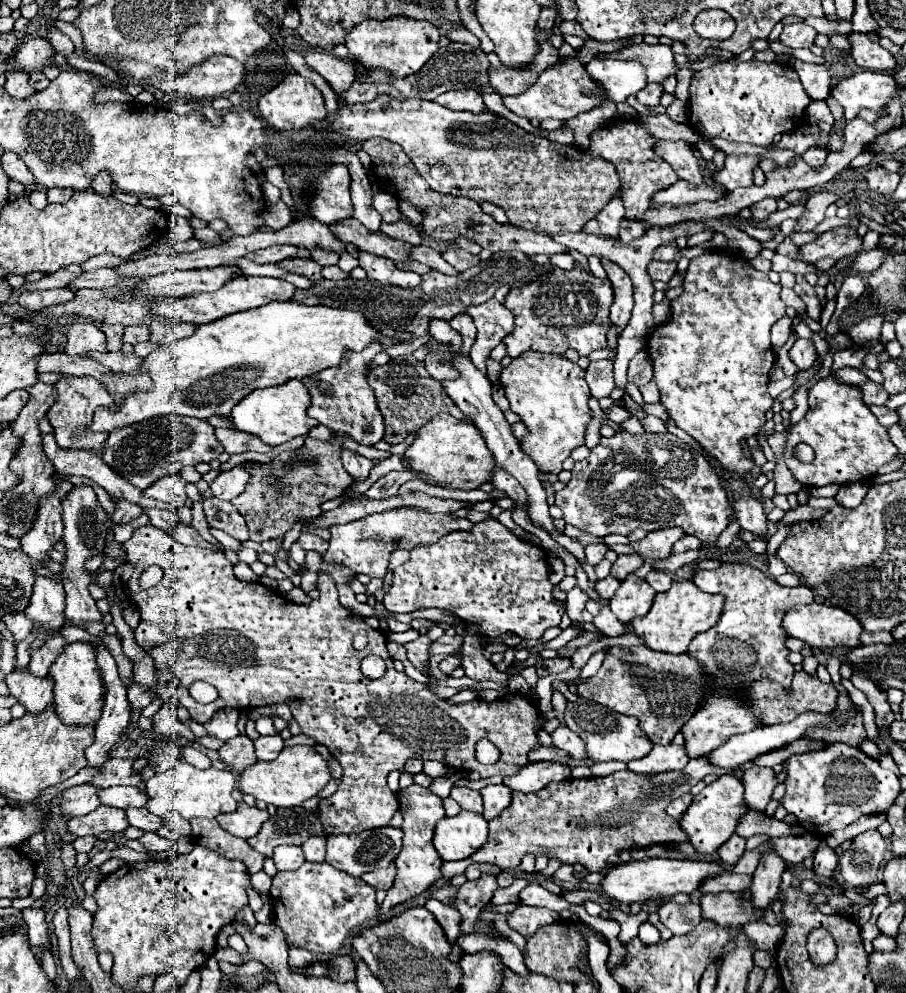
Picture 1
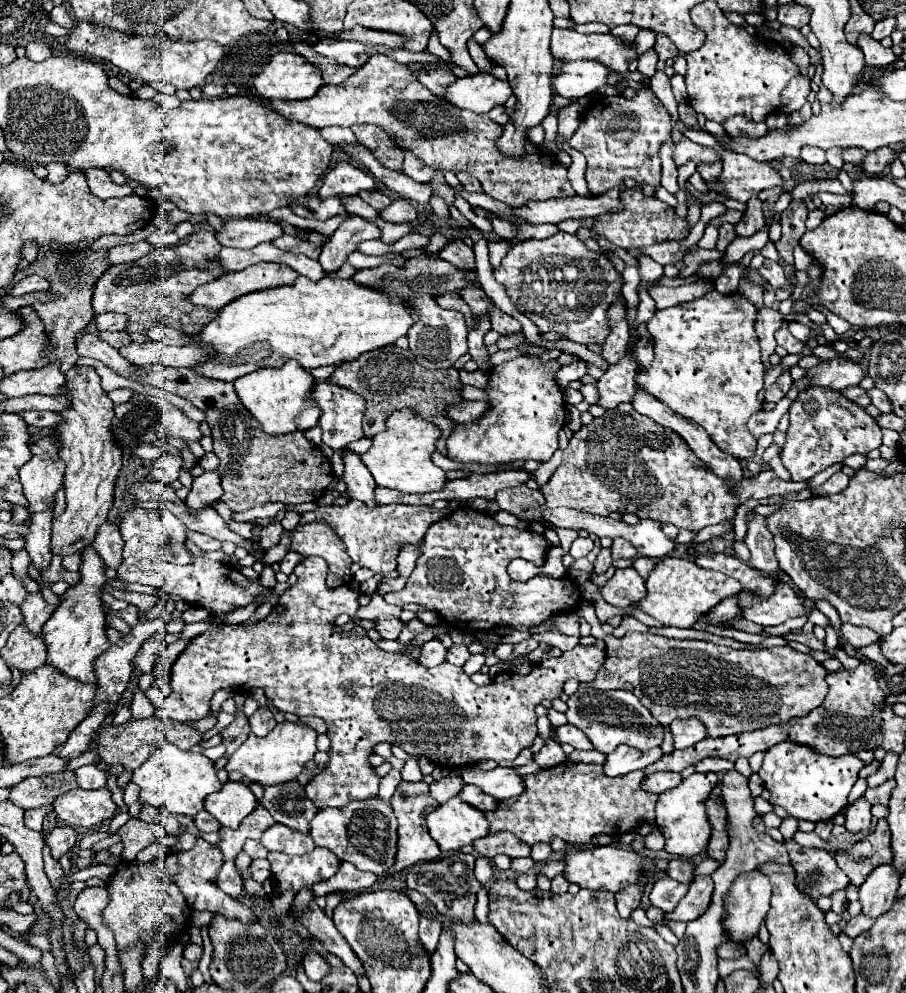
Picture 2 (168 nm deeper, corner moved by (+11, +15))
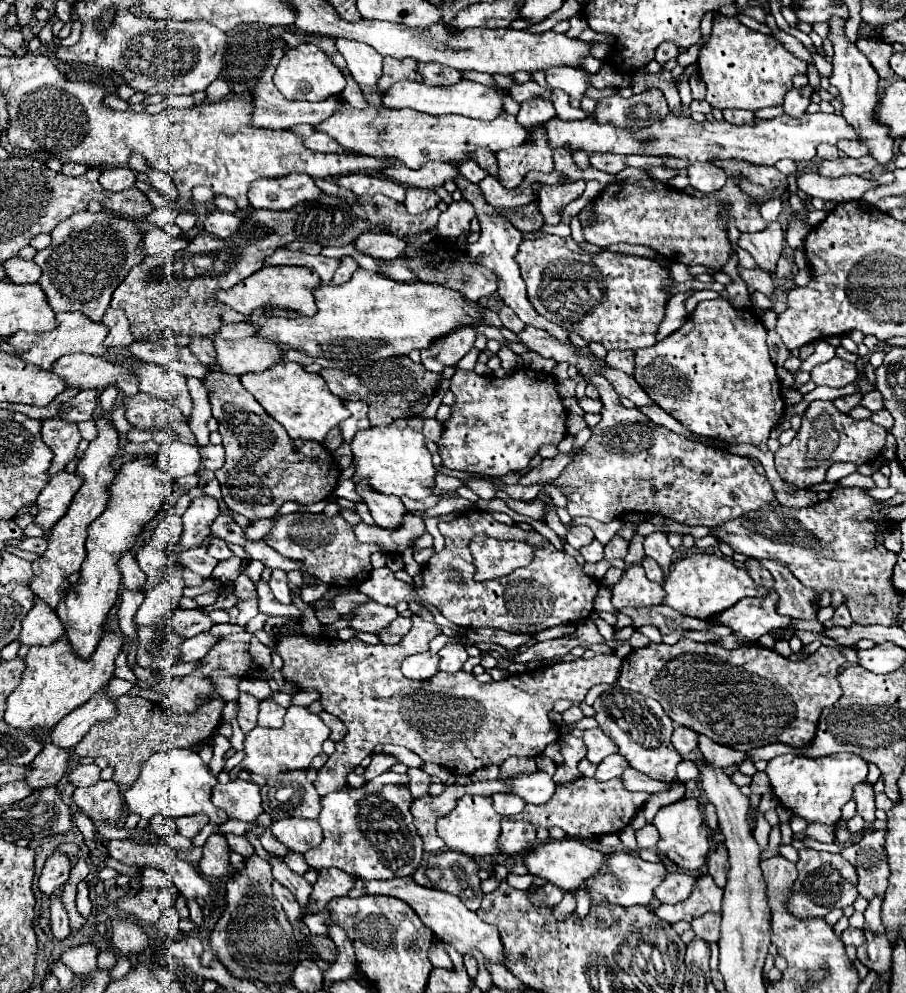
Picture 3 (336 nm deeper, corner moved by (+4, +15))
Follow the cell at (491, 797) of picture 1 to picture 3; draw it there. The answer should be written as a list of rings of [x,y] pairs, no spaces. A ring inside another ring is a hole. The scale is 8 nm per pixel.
[[[536,771],[532,775],[518,775],[512,779],[500,779],[500,781],[504,785],[510,785],[514,795],[522,797],[526,803],[532,803],[532,805],[542,805],[550,801],[556,789],[556,783],[552,781],[552,777],[542,771]]]

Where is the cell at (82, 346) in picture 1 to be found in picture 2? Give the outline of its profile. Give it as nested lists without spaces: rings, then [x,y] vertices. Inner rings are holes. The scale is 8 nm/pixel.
[[[83,331],[83,333],[79,333],[75,343],[77,343],[77,353],[79,355],[99,359],[101,363],[105,363],[107,367],[111,367],[115,373],[119,373],[123,377],[133,375],[133,365],[127,363],[123,357],[119,357],[119,351],[113,349],[103,339],[99,339],[95,333],[85,333]]]

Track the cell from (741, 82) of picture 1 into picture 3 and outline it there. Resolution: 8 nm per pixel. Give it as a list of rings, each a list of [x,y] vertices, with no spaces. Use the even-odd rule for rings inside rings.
[[[716,17],[710,41],[706,43],[704,49],[700,49],[698,57],[698,71],[702,81],[706,83],[706,101],[716,107],[716,109],[748,109],[756,111],[762,107],[772,107],[772,105],[782,105],[784,95],[792,89],[792,77],[794,75],[804,75],[808,71],[808,65],[794,57],[790,51],[784,49],[780,41],[776,41],[772,35],[764,35],[760,31],[752,31],[746,25],[742,25],[734,17]]]

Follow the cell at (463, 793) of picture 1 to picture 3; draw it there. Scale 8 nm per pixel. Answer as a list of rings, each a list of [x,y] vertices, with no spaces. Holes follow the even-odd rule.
[[[492,795],[492,805],[500,815],[518,815],[522,813],[526,801],[516,795]]]

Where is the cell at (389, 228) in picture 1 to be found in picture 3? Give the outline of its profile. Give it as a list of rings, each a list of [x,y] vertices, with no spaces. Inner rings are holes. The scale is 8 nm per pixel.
[[[410,187],[408,193],[406,193],[404,205],[406,205],[406,209],[408,209],[410,213],[422,213],[422,211],[426,211],[426,209],[436,207],[438,201],[440,201],[440,197],[438,197],[436,191],[432,191],[432,189],[416,189],[416,187]]]

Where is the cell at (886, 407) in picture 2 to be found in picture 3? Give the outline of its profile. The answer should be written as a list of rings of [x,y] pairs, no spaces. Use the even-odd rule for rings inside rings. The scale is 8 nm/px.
[[[874,389],[874,391],[870,391],[870,393],[864,393],[864,395],[862,395],[860,405],[864,405],[866,409],[870,409],[870,411],[874,413],[874,411],[880,411],[880,409],[884,407],[884,401],[882,401],[882,395]]]

